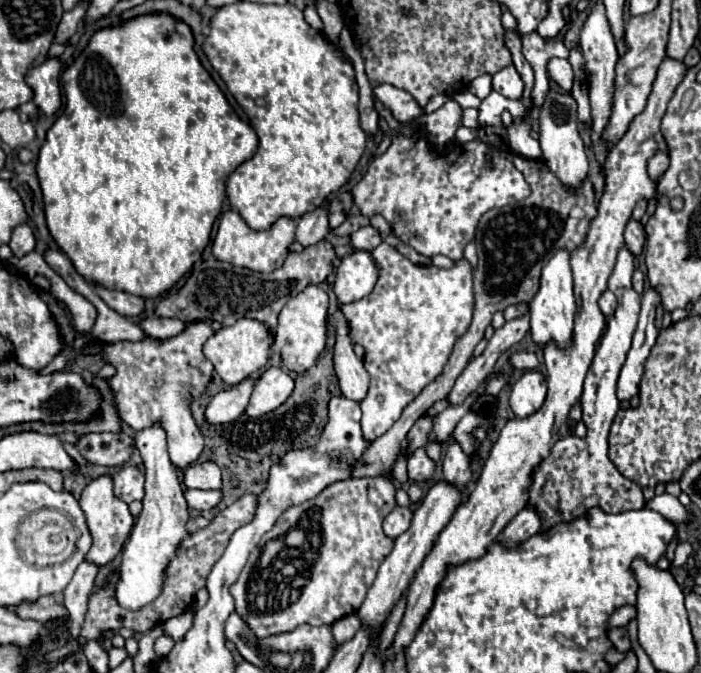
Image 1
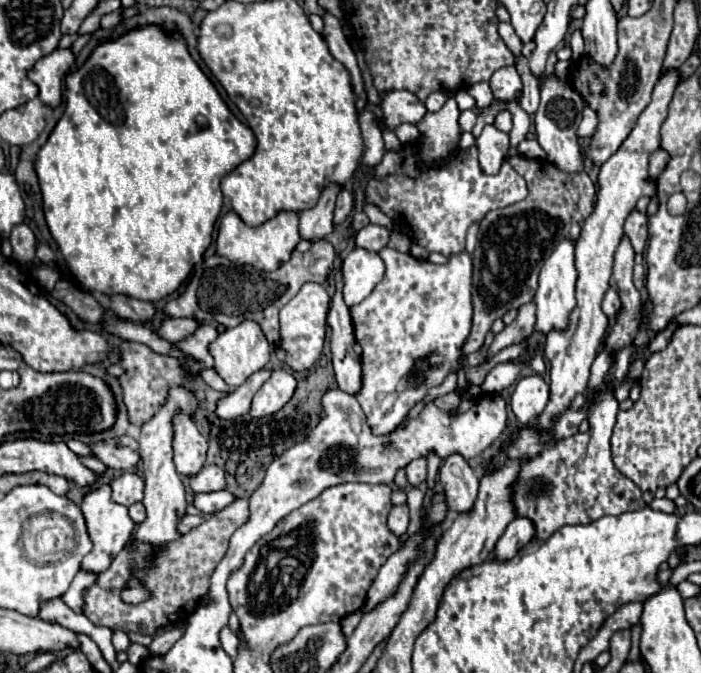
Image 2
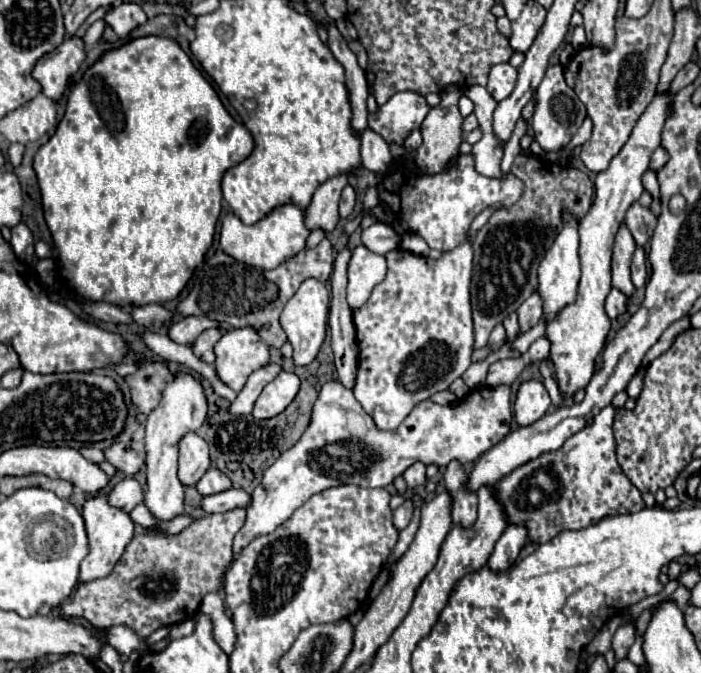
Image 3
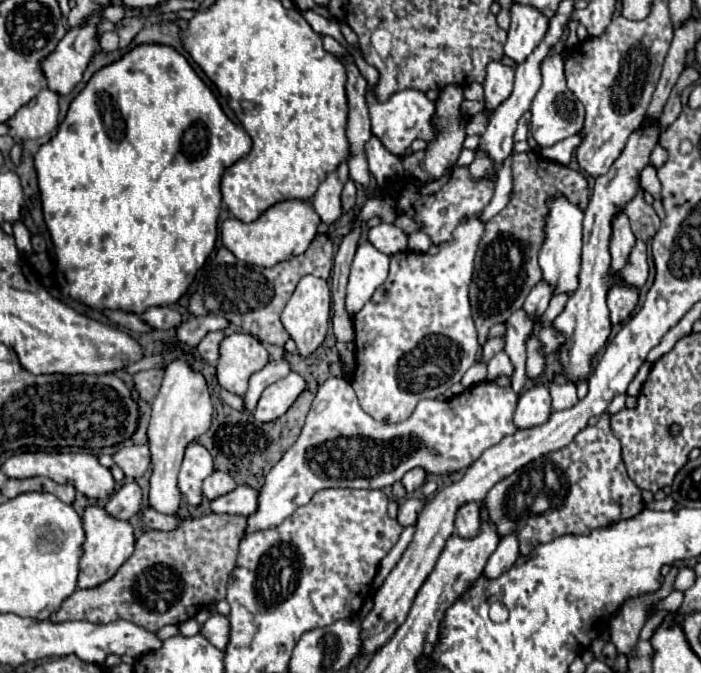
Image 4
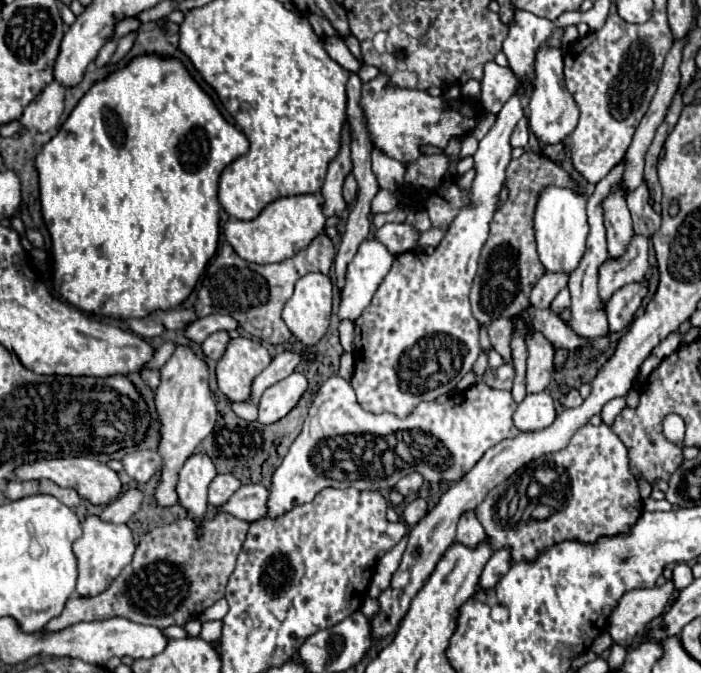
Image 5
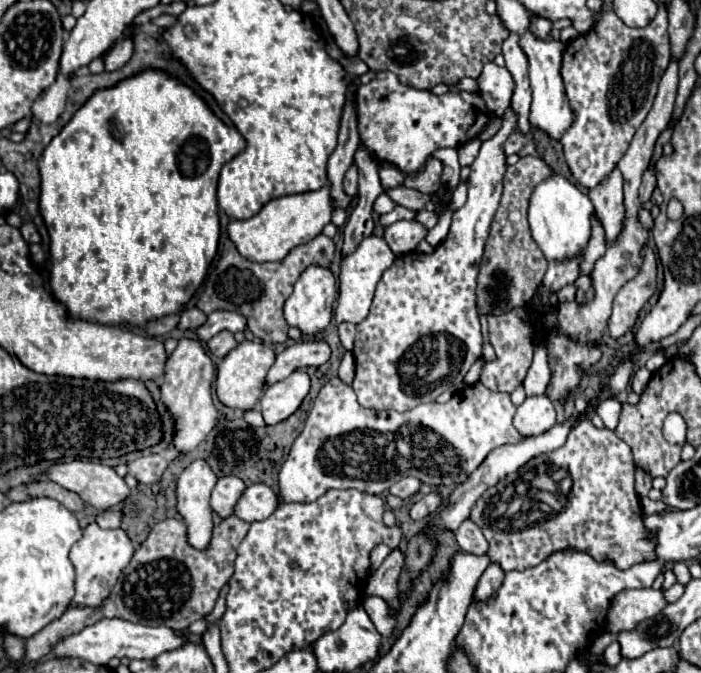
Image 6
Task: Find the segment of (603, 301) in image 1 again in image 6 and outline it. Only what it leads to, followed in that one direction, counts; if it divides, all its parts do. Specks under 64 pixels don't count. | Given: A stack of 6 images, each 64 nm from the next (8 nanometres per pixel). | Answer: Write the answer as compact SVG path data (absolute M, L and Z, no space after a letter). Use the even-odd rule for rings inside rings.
M646 246L644 250L644 264L636 278L626 282L620 292L614 298L612 314L608 318L608 332L612 338L620 338L626 334L638 318L638 312L642 310L644 302L654 294L656 288L656 256Z

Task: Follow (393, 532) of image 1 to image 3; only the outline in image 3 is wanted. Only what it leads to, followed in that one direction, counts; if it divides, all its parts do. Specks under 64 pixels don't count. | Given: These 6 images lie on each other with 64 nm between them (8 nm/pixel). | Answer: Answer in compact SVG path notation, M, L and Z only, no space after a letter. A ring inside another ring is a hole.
M406 500L400 508L394 510L394 514L392 514L392 522L394 522L394 526L396 526L398 530L404 530L404 528L408 526L410 518L412 518L412 502Z

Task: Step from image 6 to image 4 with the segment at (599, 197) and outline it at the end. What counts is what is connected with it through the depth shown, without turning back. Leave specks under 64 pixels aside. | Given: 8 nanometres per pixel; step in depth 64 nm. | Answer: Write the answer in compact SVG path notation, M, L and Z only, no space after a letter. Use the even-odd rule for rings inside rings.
M622 212L614 220L612 242L610 242L610 254L612 254L612 270L614 270L614 274L618 274L626 266L626 260L628 260L634 244L636 244L636 238L634 238L634 234L630 230L630 222L626 222L626 214Z

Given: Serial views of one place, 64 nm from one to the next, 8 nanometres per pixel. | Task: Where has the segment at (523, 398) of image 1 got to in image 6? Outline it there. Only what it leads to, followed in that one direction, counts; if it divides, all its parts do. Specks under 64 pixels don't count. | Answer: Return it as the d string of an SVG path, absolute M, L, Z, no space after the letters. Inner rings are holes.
M546 394L526 398L514 414L514 426L522 436L542 434L542 432L550 430L550 426L554 426L554 422L556 422L554 404Z

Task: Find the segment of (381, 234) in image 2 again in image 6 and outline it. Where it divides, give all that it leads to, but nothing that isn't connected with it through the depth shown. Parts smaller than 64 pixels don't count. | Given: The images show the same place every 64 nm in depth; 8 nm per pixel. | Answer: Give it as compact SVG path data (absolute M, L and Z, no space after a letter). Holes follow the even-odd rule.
M400 220L400 222L394 222L394 224L386 226L384 240L388 242L390 250L396 256L402 256L402 254L414 252L416 246L420 244L420 240L424 240L426 232L428 230L414 220Z

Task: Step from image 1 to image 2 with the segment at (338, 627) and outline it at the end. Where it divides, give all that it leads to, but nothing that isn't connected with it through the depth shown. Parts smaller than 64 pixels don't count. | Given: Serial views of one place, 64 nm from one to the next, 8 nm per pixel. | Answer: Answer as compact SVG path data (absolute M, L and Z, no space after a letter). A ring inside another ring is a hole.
M358 610L358 612L348 614L346 618L342 618L342 620L340 620L340 628L342 628L342 634L344 634L346 638L354 632L354 628L356 628L356 626L358 626L358 622L360 622L360 618L362 618L362 612Z

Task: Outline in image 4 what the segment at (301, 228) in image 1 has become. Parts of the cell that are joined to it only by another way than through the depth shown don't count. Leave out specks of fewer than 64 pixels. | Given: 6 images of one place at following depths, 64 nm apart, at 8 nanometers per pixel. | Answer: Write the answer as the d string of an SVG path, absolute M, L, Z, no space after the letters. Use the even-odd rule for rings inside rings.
M342 162L334 172L328 174L328 178L318 186L314 198L312 198L312 208L320 216L324 224L334 224L342 216L342 204L340 204L340 192L348 180L348 166Z

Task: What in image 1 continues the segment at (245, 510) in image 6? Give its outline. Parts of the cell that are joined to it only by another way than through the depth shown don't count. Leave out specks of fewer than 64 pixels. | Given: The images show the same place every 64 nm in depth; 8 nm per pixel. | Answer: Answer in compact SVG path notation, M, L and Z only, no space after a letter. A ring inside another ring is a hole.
M184 490L184 498L186 498L190 508L208 512L220 502L222 492L214 492L214 490Z

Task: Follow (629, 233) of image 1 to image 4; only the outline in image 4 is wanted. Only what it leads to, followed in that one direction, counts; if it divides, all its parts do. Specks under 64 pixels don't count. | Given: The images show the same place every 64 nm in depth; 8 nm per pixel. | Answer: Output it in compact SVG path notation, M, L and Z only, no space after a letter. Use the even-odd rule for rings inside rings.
M642 192L634 200L628 202L626 216L630 220L630 226L632 226L634 236L638 240L642 240L642 242L650 240L658 232L658 228L660 228L660 218L656 216L654 208L644 202Z

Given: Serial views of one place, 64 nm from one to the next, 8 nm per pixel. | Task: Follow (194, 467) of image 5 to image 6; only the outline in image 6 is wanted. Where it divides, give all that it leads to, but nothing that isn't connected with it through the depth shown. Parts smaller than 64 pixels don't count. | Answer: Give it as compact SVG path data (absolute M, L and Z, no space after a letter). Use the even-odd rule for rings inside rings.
M194 460L184 468L176 482L178 512L188 524L188 542L198 550L208 546L214 528L210 490L216 480L218 478L206 460Z

